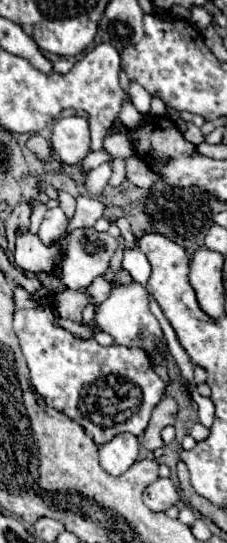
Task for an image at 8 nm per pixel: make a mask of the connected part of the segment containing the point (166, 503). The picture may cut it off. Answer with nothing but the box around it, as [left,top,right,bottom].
[143,478,179,512]

